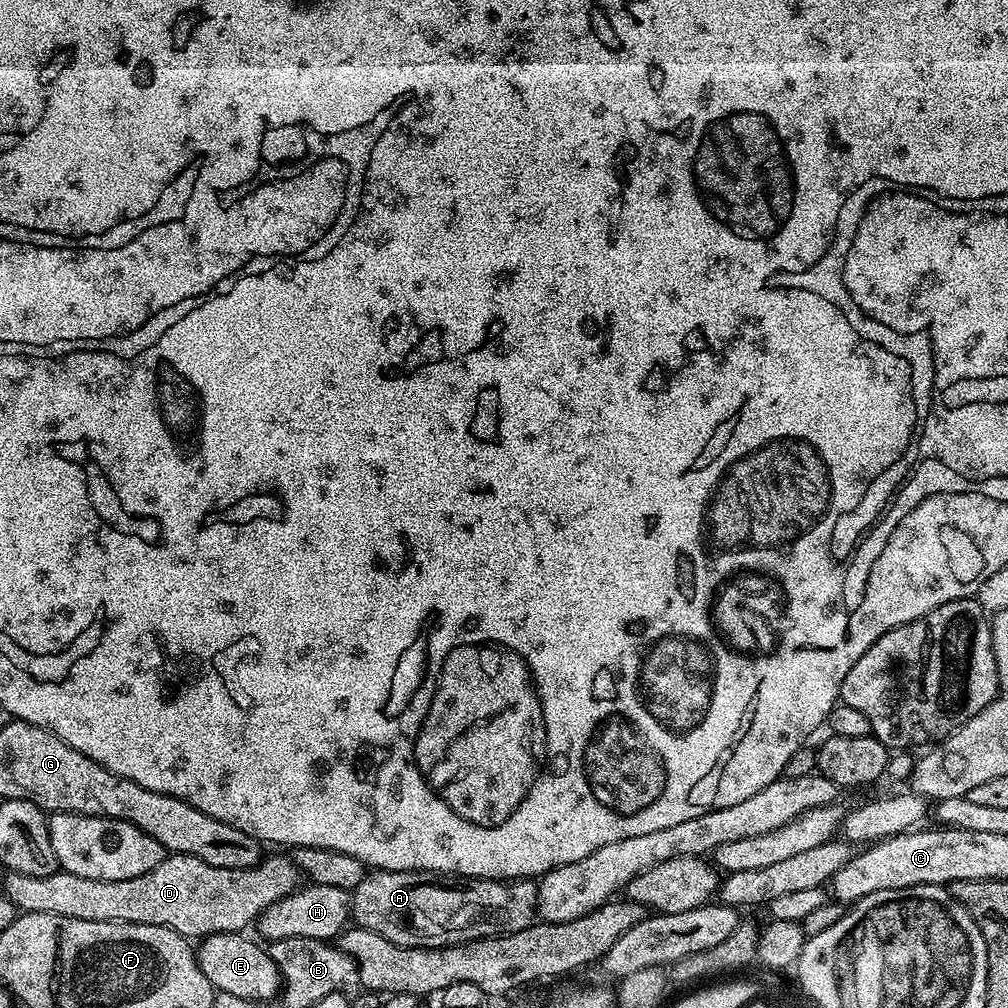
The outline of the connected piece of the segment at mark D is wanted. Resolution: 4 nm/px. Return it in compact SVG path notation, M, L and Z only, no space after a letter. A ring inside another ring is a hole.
M165 855L154 870L146 870L138 878L129 880L95 880L78 878L78 874L66 871L55 872L49 876L27 876L17 872L5 875L3 895L21 913L41 912L42 914L62 914L66 918L82 918L90 922L134 922L150 926L166 926L185 938L203 938L213 932L240 932L248 923L259 921L260 913L266 911L274 902L291 896L297 891L298 873L294 862L287 855L265 855L253 868L215 868L193 856Z

